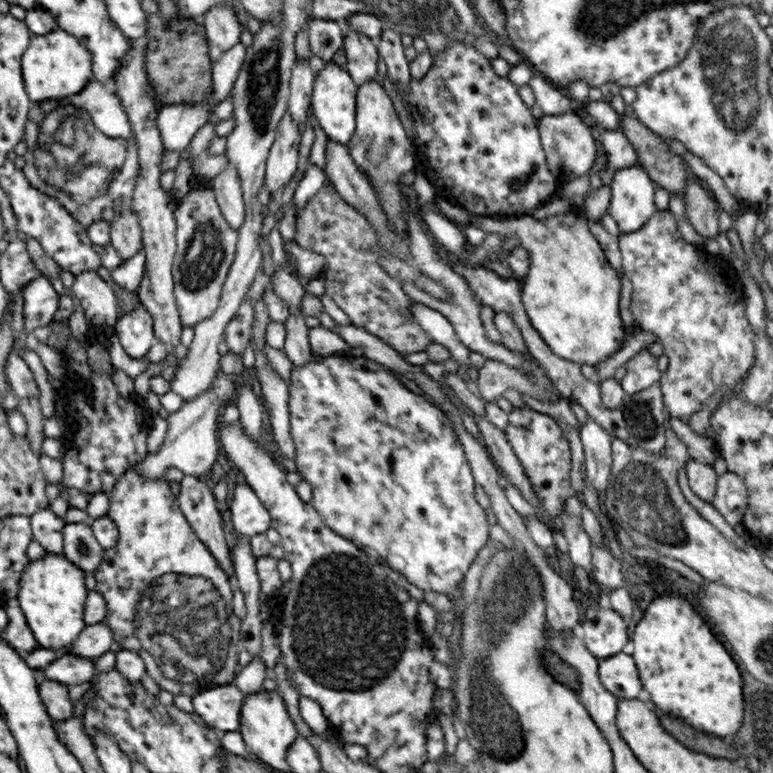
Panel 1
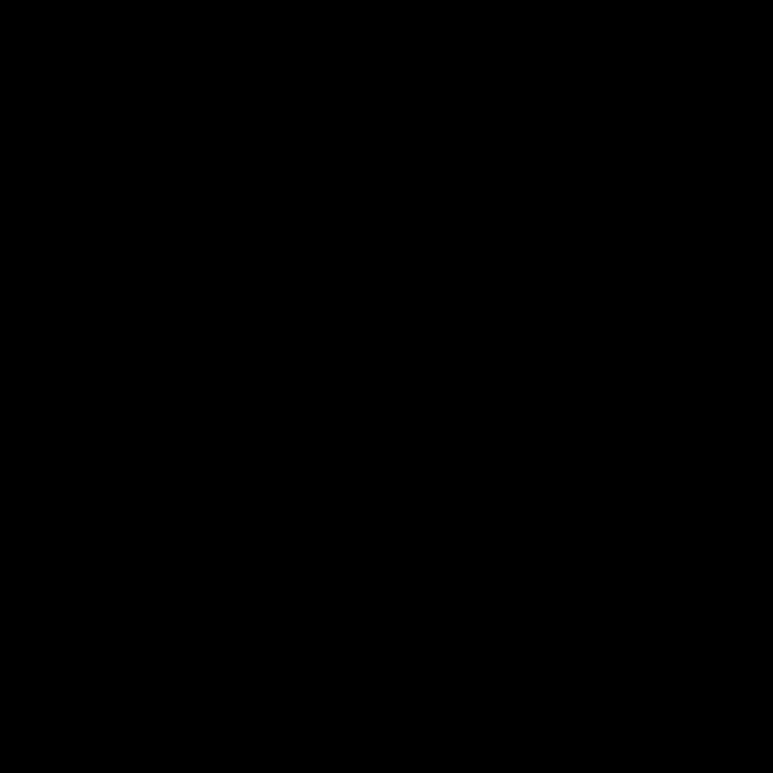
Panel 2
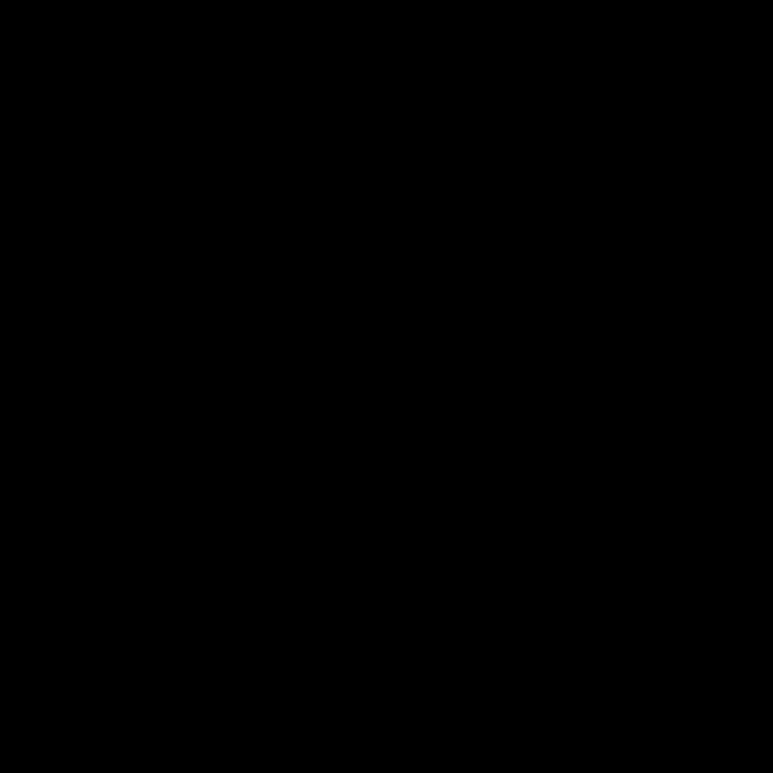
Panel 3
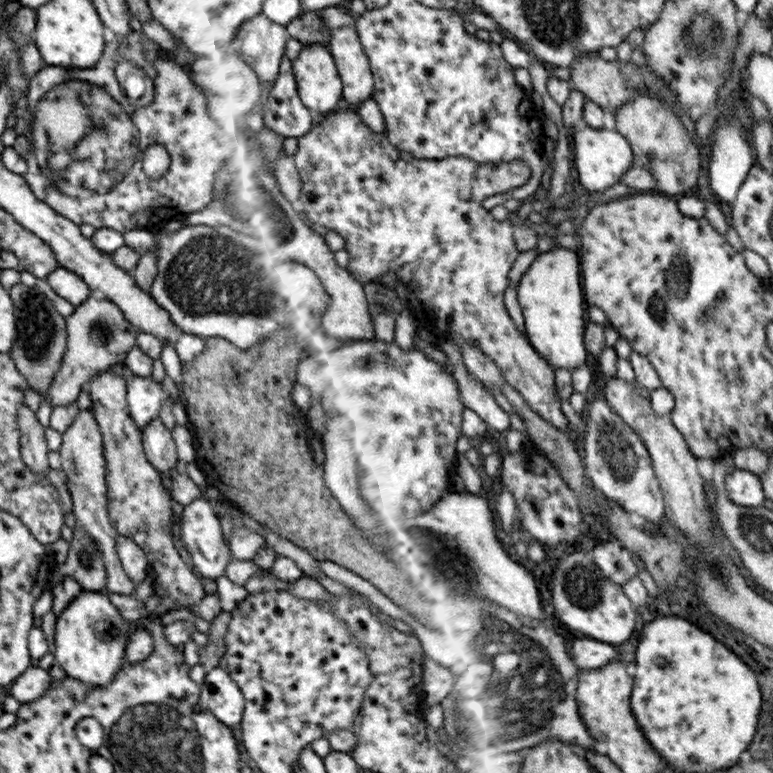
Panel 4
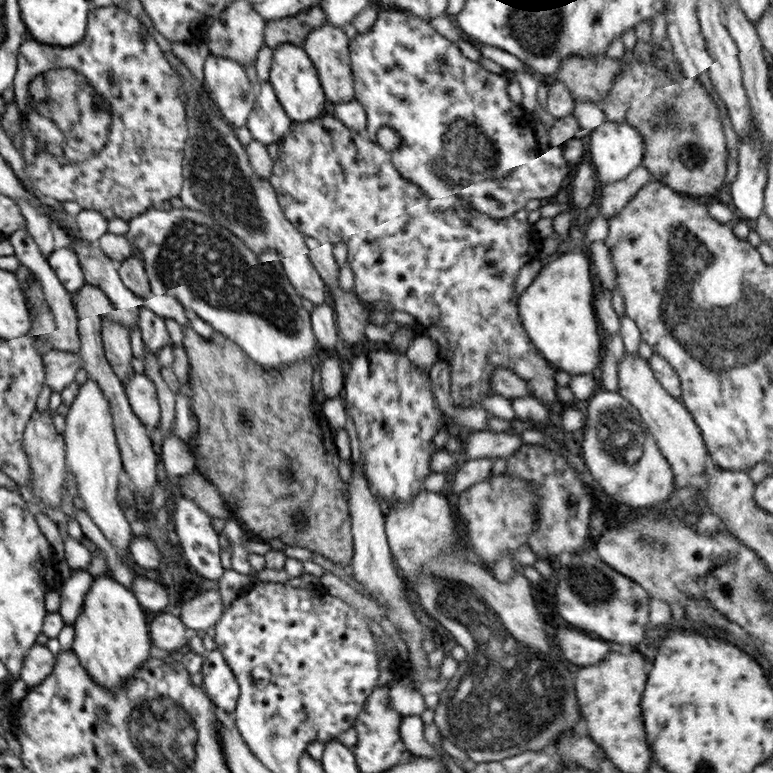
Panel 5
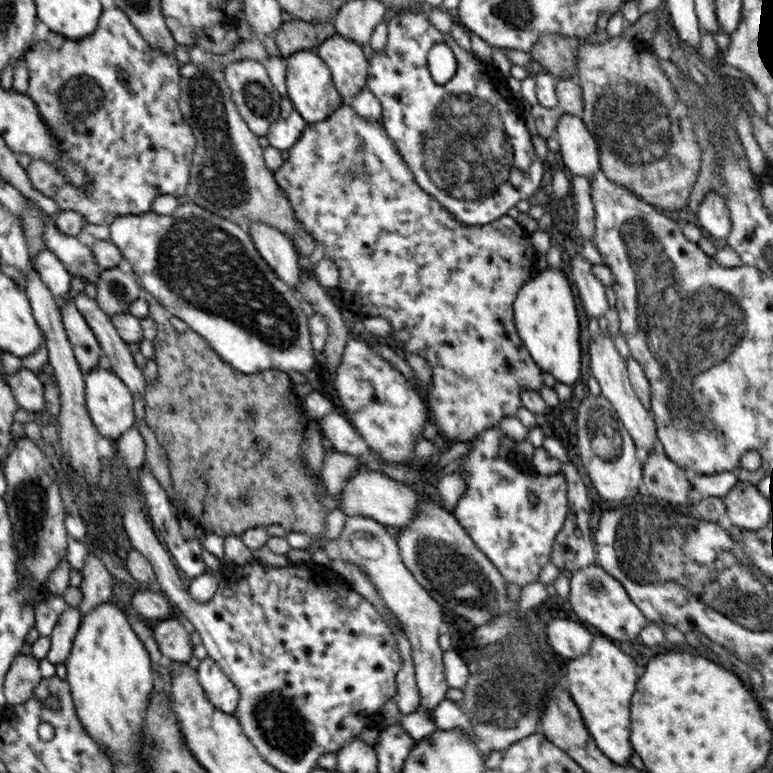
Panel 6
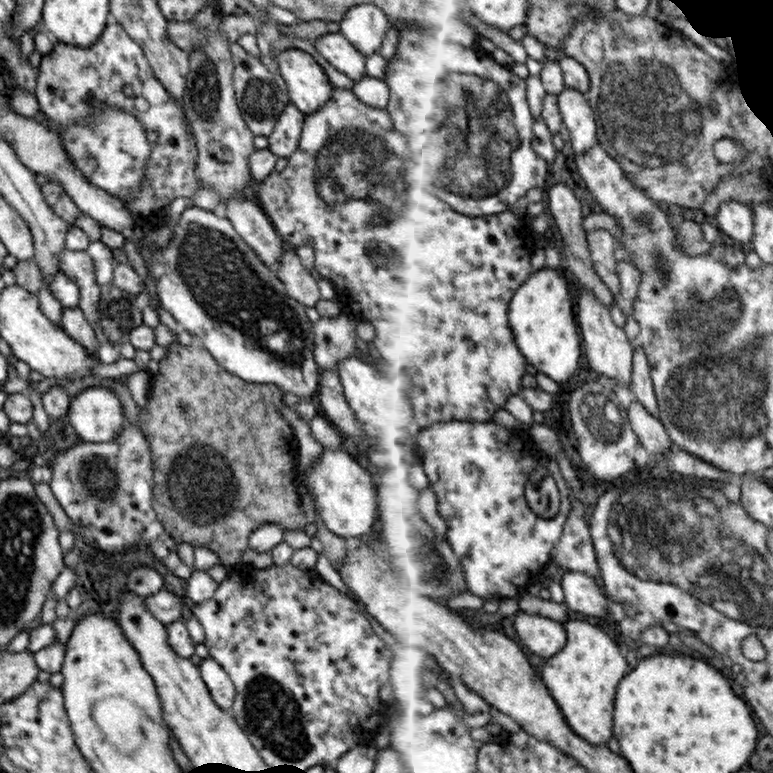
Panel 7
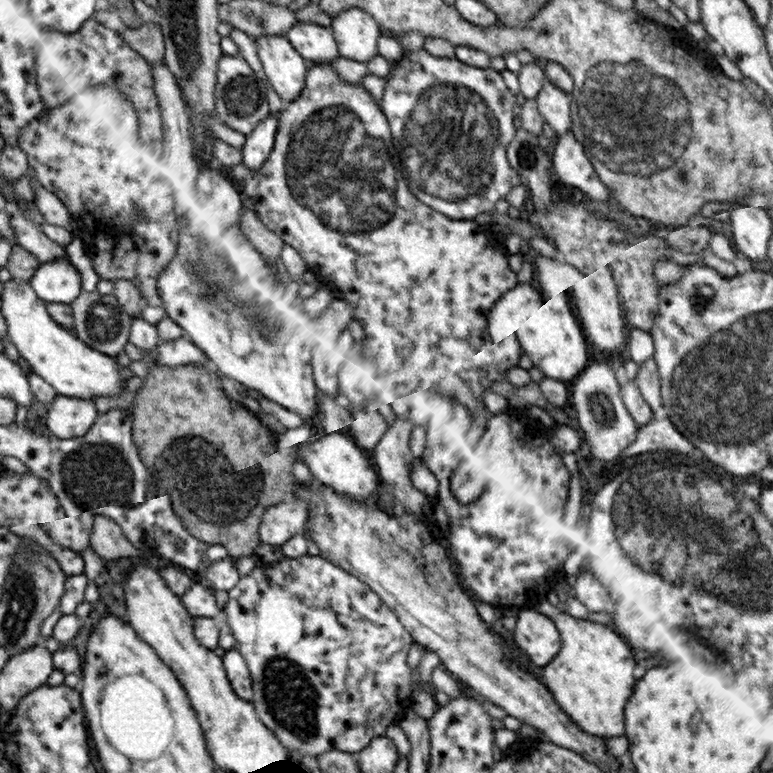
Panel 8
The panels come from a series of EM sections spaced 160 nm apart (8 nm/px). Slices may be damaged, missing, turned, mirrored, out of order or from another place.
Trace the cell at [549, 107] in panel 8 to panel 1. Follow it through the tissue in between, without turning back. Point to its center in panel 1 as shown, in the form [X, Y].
[632, 197]

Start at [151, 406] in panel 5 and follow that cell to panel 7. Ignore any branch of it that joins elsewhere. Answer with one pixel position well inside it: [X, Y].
[97, 413]

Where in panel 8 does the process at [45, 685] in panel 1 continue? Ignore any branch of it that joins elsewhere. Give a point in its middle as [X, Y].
[32, 669]

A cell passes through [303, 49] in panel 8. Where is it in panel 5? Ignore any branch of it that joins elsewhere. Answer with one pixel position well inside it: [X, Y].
[327, 46]

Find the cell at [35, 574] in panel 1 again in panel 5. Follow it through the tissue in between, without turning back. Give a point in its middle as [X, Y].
[112, 637]

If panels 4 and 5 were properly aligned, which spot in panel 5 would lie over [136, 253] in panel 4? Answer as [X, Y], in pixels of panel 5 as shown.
[128, 236]

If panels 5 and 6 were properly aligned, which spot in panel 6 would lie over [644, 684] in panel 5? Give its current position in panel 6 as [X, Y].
[640, 687]

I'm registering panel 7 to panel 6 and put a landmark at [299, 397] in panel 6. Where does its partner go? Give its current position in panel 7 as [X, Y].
[304, 405]

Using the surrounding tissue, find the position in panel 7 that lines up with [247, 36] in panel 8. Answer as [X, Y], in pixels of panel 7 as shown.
[263, 41]

